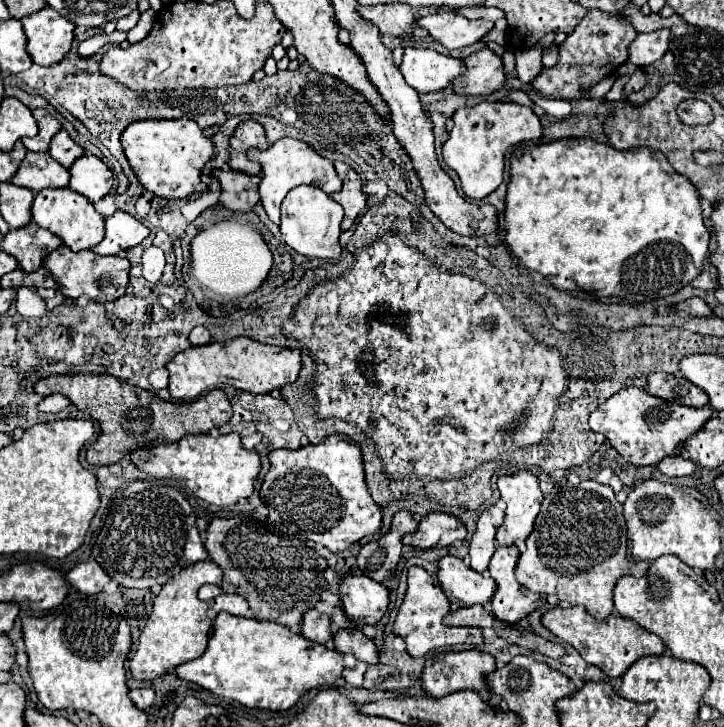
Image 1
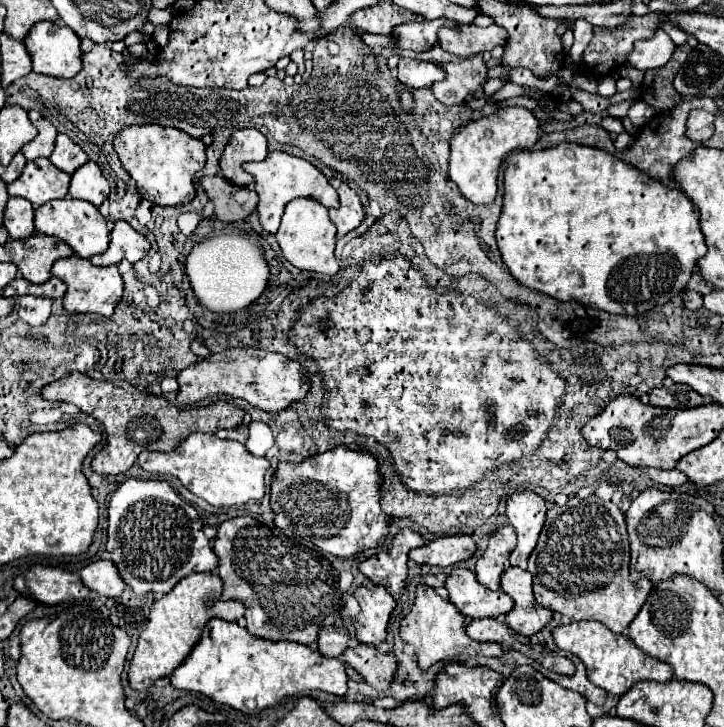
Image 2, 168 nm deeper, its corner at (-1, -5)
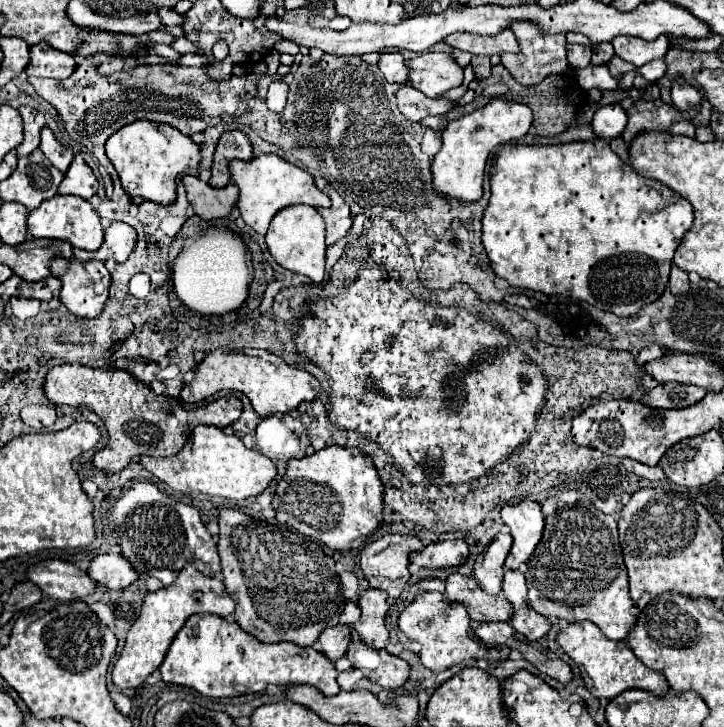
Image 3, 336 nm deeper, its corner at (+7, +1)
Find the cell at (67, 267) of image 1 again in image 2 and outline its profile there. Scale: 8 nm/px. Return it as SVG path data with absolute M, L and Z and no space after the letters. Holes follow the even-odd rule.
M68 256L68 258L60 258L58 262L54 262L52 274L68 286L62 298L64 308L68 312L96 312L96 314L110 318L124 292L122 276L118 274L116 266L94 266L90 260L84 260L78 256Z

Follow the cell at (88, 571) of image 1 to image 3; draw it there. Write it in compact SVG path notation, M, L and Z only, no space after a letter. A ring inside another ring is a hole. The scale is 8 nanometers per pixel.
M102 554L96 556L88 568L88 574L102 586L112 590L126 588L138 580L138 572L122 554Z

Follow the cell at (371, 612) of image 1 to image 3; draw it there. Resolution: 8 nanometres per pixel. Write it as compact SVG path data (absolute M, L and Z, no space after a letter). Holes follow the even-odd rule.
M364 590L358 596L358 606L362 610L360 620L354 624L354 630L360 634L362 642L372 648L386 648L390 634L386 630L386 612L388 612L388 594L382 590Z

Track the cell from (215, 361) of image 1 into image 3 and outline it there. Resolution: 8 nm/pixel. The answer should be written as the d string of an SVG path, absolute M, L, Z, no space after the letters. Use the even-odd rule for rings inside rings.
M218 348L218 350L210 352L202 364L196 366L196 378L184 386L180 398L186 404L194 404L194 402L206 400L208 396L212 396L220 390L238 390L238 392L246 394L250 404L254 406L254 412L260 418L266 418L266 416L272 416L278 412L288 414L288 412L296 410L302 402L314 400L320 390L320 382L310 372L288 366L276 354L264 352L264 356L248 356L248 354L228 352L228 350Z

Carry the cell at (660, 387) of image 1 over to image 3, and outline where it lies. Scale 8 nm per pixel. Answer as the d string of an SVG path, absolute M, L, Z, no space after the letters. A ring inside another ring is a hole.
M658 384L642 396L642 404L650 408L688 408L706 396L706 388L688 384Z

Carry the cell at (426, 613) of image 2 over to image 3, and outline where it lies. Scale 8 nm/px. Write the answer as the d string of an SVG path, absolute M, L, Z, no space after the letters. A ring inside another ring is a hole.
M424 592L418 594L416 600L400 614L398 618L398 626L400 630L414 642L418 642L422 646L420 650L420 660L426 668L430 668L432 672L442 672L452 668L454 664L460 664L468 658L484 658L484 660L506 660L510 654L510 648L486 648L486 644L482 644L472 626L470 626L470 616L466 612L464 606L452 602L446 598L446 594L440 592Z

